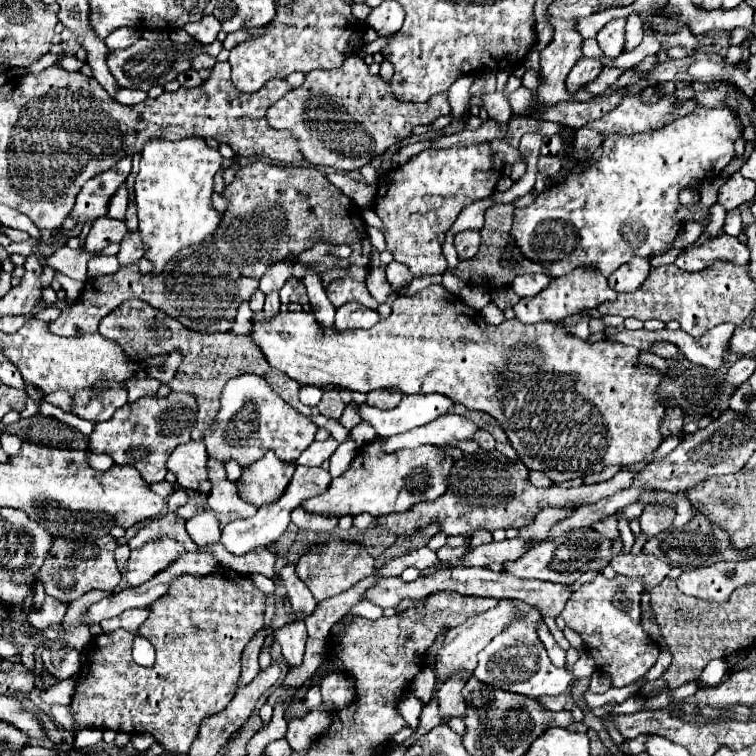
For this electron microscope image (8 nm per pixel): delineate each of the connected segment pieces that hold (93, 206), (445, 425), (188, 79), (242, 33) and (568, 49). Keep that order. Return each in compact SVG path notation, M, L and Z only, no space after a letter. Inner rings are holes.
M131 156L121 158L113 168L85 182L85 186L77 196L75 208L71 210L71 216L77 220L77 224L79 226L91 224L95 218L105 216L109 198L115 194L119 184L125 182L129 174L131 174Z
M447 414L443 418L437 418L435 422L409 430L405 434L395 434L391 438L383 438L383 450L395 452L401 448L417 448L423 444L445 446L455 440L473 440L477 430L479 430L479 426L475 422L471 422L469 418L457 416L457 414Z
M189 70L187 72L181 72L178 74L177 80L180 85L186 88L194 88L202 84L203 80L195 70Z
M255 28L255 30L237 30L237 32L231 32L231 34L227 34L227 38L225 38L225 42L223 42L223 48L225 50L231 50L233 46L237 46L239 42L243 42L247 36L251 36L251 34L259 34L259 28Z
M555 18L555 34L551 44L545 46L541 56L541 80L543 86L537 92L539 100L557 104L561 100L567 100L569 94L565 90L565 78L569 70L575 66L575 62L581 56L581 36L575 32L575 20L561 20Z

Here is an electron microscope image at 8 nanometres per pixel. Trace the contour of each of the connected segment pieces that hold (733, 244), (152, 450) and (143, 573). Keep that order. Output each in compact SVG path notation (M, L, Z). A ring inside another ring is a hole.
M723 234L723 236L717 236L709 242L705 242L699 248L681 250L675 264L687 272L699 272L719 260L731 262L735 266L749 264L749 248L743 246L735 236ZM737 246L741 246L741 248L737 248Z
M167 394L151 398L139 398L139 402L125 404L107 422L97 422L89 436L91 452L105 452L117 464L135 466L147 482L161 482L167 474L167 458L179 444L191 440L191 430L197 418L197 402L193 394Z
M161 538L161 540L147 542L145 546L131 552L131 556L127 560L127 566L121 570L123 580L129 586L141 586L151 576L161 572L181 552L185 552L185 548L171 538Z

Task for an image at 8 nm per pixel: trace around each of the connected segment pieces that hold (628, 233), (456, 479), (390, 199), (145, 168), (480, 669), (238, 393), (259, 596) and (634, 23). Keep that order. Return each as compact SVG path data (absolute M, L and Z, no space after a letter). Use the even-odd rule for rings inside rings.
M721 106L695 108L695 112L677 118L669 126L655 132L633 136L613 134L603 142L603 156L597 164L587 168L583 174L569 176L565 182L545 188L531 206L517 208L511 234L525 258L543 264L551 278L571 274L575 268L581 266L595 266L603 276L609 276L623 262L629 262L635 256L649 258L673 244L683 226L677 218L679 190L687 188L691 180L709 180L719 176L719 172L735 156L733 144L737 136L741 136L741 132L743 126L737 110L733 110L731 106Z
M477 450L475 454L467 454L465 458L457 460L451 468L451 476L447 482L447 492L433 500L433 502L421 502L413 506L411 510L403 514L389 514L381 516L381 528L385 534L393 532L397 536L401 534L413 534L415 530L439 522L441 530L455 536L455 534L473 534L479 528L485 528L489 532L497 528L521 528L537 516L537 512L545 506L565 506L575 508L583 504L595 504L601 498L607 498L615 494L621 488L627 488L635 476L633 470L619 470L611 480L593 484L593 486L579 486L579 488L561 488L561 486L549 486L549 488L535 488L527 482L527 466L523 462L511 462L497 450L483 452Z
M483 142L483 146L451 146L447 150L427 148L407 164L381 174L375 212L383 220L387 250L393 258L407 264L413 276L443 274L447 260L441 252L439 234L453 226L465 206L495 192L503 166L505 162L491 148L491 142Z
M191 136L181 140L149 140L141 150L141 166L135 190L141 192L137 200L139 230L143 238L145 256L151 264L151 276L165 272L171 258L191 244L205 242L221 224L221 212L213 208L213 176L221 170L223 156L205 144L203 138Z
M533 608L533 612L529 616L517 618L499 636L495 636L495 640L489 642L479 652L479 664L473 670L473 676L485 684L495 682L495 688L501 688L507 692L517 692L517 694L525 694L531 698L541 698L547 694L561 694L561 692L565 692L567 684L573 678L591 674L595 670L595 662L589 654L580 656L574 664L575 670L573 672L567 672L565 668L557 668L551 664L551 660L545 652L545 646L541 644L541 640L537 638L537 632L535 632L539 618L541 618L541 612L537 608Z
M241 374L225 384L221 394L221 410L213 426L205 432L203 442L209 456L215 456L223 462L235 458L241 466L249 466L251 462L259 460L269 448L273 448L281 460L295 462L301 452L311 446L315 432L317 426L307 416L291 408L283 398L279 398L267 380L255 374Z
M219 568L217 574L209 578L181 576L171 584L169 592L153 604L149 618L133 632L111 632L99 634L91 640L91 646L81 652L81 672L77 678L77 688L69 704L71 714L79 728L105 728L127 734L149 732L155 740L165 746L167 752L187 754L199 724L205 716L221 712L233 698L233 688L237 686L241 674L241 656L249 640L263 630L265 594L257 590L249 576L241 576L233 570ZM135 636L147 638L155 650L157 660L151 668L143 668L131 658L131 646Z
M631 12L627 16L627 50L633 50L641 44L641 38L643 38L643 22L641 22L641 16L639 12Z

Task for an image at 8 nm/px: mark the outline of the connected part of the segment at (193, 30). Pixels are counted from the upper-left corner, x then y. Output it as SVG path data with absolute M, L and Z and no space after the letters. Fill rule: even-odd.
M203 16L199 22L187 22L187 26L183 26L183 28L191 38L195 38L203 44L209 44L221 32L221 22L215 16Z

